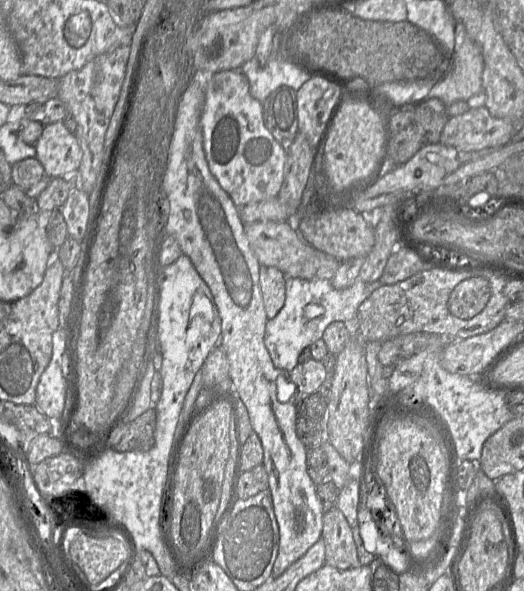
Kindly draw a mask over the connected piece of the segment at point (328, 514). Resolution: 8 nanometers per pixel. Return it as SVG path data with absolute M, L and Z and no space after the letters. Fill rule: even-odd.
M337 507L324 512L321 539L325 543L325 564L340 570L362 566L351 527Z

